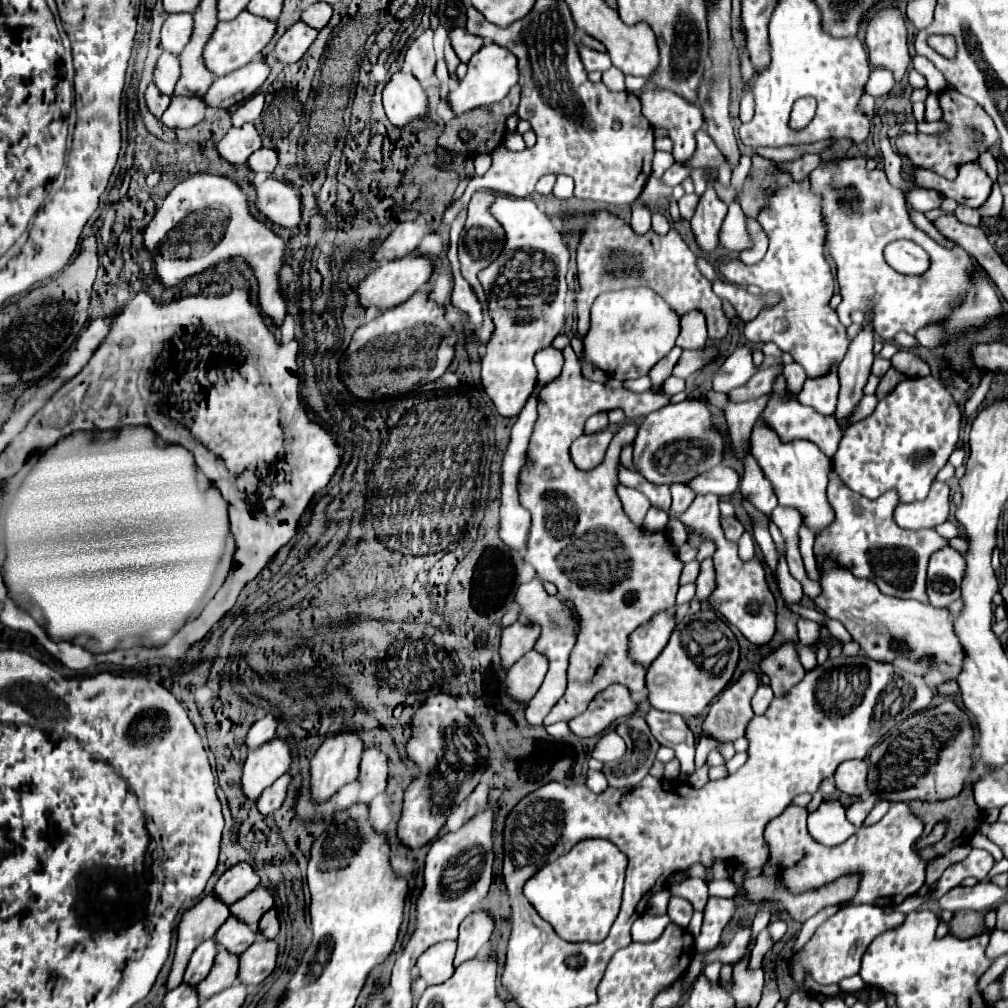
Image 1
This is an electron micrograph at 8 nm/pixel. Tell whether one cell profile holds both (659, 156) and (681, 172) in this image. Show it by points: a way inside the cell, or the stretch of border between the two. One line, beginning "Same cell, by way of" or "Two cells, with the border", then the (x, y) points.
Two cells, with the border (660, 179), (661, 176), (668, 169), (670, 169), (670, 167), (672, 167), (672, 165), (674, 165), (674, 163), (676, 162)

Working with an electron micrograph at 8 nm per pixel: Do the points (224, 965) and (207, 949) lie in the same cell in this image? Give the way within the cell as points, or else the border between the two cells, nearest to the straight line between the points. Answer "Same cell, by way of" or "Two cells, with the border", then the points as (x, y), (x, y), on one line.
Two cells, with the border (195, 986), (200, 981), (203, 981), (208, 976), (208, 973), (210, 973), (210, 971), (212, 970), (215, 961), (215, 956), (217, 955), (218, 947)

